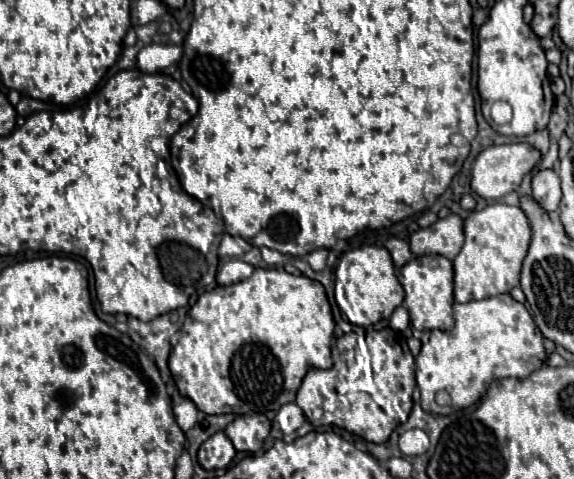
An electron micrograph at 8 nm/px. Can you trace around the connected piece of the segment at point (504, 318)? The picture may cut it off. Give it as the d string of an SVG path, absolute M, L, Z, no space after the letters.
M498 294L498 296L484 298L484 300L472 300L466 304L456 302L454 318L456 318L456 326L452 330L432 330L430 332L428 340L422 344L418 358L416 358L416 384L418 384L418 390L422 396L422 410L426 410L426 412L444 416L443 403L450 405L445 406L449 407L447 414L452 413L453 410L472 406L484 396L484 392L492 384L492 380L508 378L508 376L524 380L534 370L538 370L542 366L542 362L546 360L542 332L534 324L526 306L516 302L510 294Z

